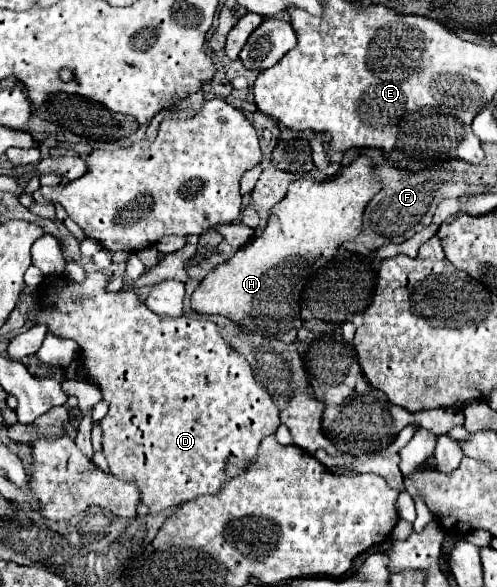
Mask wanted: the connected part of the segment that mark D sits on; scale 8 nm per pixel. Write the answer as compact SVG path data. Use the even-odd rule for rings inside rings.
M101 272L87 274L83 284L73 284L65 276L57 276L55 288L43 282L39 298L45 308L37 322L45 324L55 336L79 344L87 376L95 380L103 392L103 400L109 402L109 412L101 420L101 428L103 452L111 472L119 480L137 482L141 500L149 512L161 512L197 496L221 492L221 486L229 478L245 472L255 462L261 440L281 424L277 406L253 378L247 360L221 338L211 320L159 316L133 290L105 292L105 284L107 278ZM71 292L85 292L87 300L71 302Z

